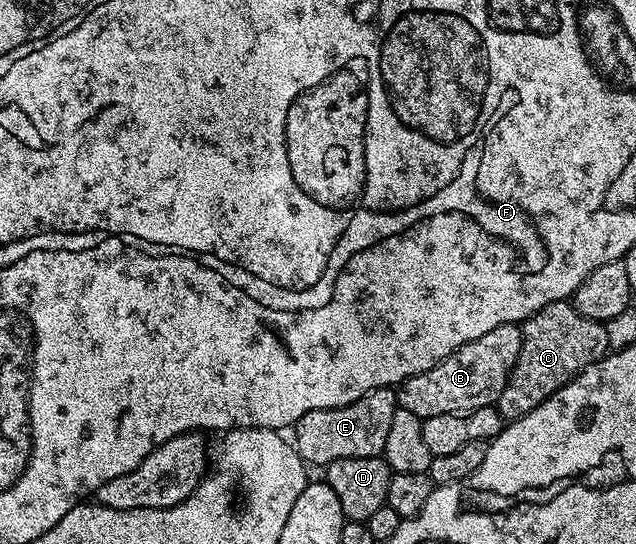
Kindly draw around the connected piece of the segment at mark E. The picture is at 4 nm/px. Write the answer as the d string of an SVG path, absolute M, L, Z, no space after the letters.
M375 387L345 403L310 409L291 424L290 431L296 434L294 446L308 461L327 461L335 455L377 450L386 437L386 427L390 425L393 406L393 392L386 387Z

